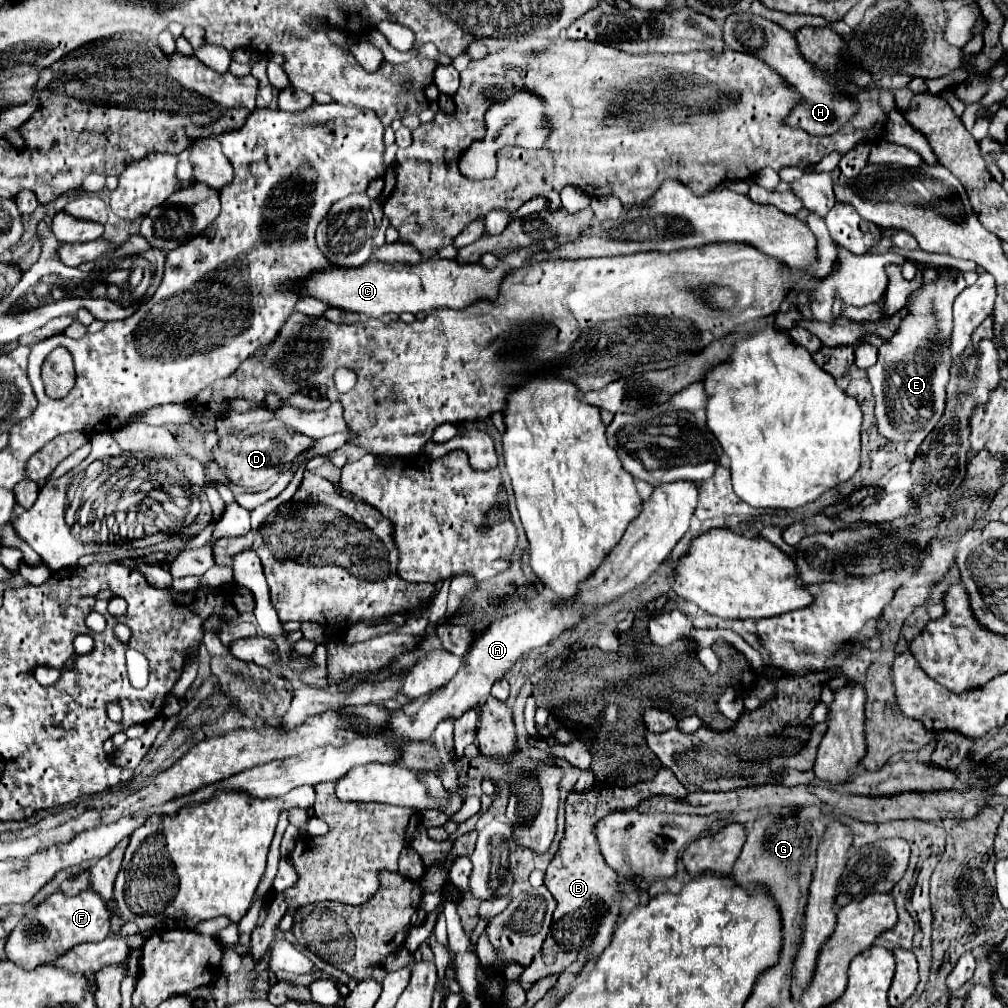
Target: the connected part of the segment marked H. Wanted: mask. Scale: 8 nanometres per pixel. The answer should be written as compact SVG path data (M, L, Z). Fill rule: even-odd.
M735 13L725 19L723 37L729 49L739 53L753 53L757 59L765 61L773 71L777 71L783 77L783 81L787 81L787 85L801 95L795 109L791 109L791 115L785 117L785 123L789 127L799 127L809 135L833 135L855 117L859 109L857 101L841 97L841 93L835 87L831 89L829 81L823 75L813 71L813 65L807 63L805 57L801 57L797 39L791 31L753 13Z

